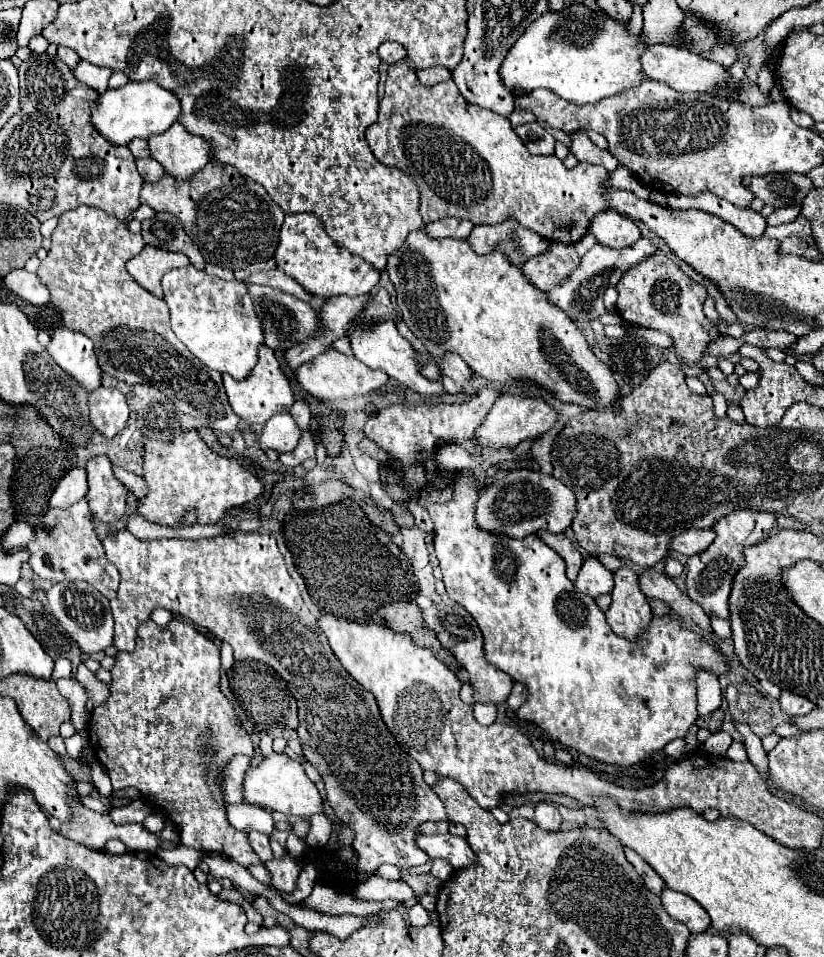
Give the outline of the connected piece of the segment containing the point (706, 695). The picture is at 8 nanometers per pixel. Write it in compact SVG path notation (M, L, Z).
M699 670L695 680L697 680L697 700L699 700L697 708L701 716L707 716L721 706L721 686L717 676L709 674L707 670Z

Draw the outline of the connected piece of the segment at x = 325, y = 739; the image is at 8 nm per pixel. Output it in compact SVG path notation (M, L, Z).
M111 532L103 540L103 546L107 560L121 572L121 588L115 600L111 600L117 650L131 652L135 648L139 624L147 622L155 608L165 608L171 614L179 614L185 620L207 628L219 640L229 642L233 646L235 660L261 660L273 666L291 688L291 694L299 706L297 728L303 742L303 756L319 770L325 782L327 800L333 812L337 812L337 818L355 832L355 864L341 864L339 860L333 862L329 852L313 848L313 860L319 866L321 880L331 878L331 886L341 888L353 882L357 874L375 874L381 864L409 868L429 860L429 856L415 844L415 836L419 834L419 824L427 820L447 820L445 806L433 788L425 784L421 766L397 746L395 738L385 728L373 694L361 688L335 658L325 634L321 634L321 628L317 626L315 616L303 604L297 584L287 572L285 558L279 552L273 534L235 532L233 536L217 538L161 538L145 542L137 540L131 532Z

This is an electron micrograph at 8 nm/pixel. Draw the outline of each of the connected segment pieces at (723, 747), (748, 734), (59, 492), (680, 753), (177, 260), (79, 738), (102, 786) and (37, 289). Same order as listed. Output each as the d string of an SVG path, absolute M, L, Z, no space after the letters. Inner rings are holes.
M719 730L719 732L713 732L707 740L705 740L705 750L709 752L709 754L713 754L713 756L725 756L725 752L727 752L727 748L731 746L731 742L733 742L733 738L725 732L725 730Z
M734 722L734 725L745 738L745 748L747 748L749 762L753 762L757 766L757 770L763 778L767 778L767 754L761 746L761 740L751 732L749 725L739 722Z
M77 466L61 478L61 482L57 484L57 488L49 498L49 506L67 508L79 498L83 498L85 494L87 494L87 474L85 474L85 468Z
M677 738L669 742L663 749L663 752L678 761L683 759L686 755L686 742L684 738Z
M145 246L141 254L137 254L135 258L131 258L127 262L127 272L145 290L162 298L161 278L165 276L165 272L169 272L173 268L181 268L181 266L189 266L189 258L185 254L161 250L155 246Z
M79 732L79 734L73 734L71 738L66 738L64 740L67 754L72 758L79 758L81 756L81 748L83 748L83 744L87 742L89 738L87 738L87 732Z
M95 762L95 766L91 766L91 780L93 780L95 790L101 796L109 796L111 794L113 788L111 788L111 782L109 782L109 774L107 774L107 770L99 762Z
M13 270L9 272L5 278L5 288L11 290L13 294L17 294L19 298L23 298L25 302L33 304L33 306L41 306L49 302L49 290L39 282L37 274L31 274L27 270Z

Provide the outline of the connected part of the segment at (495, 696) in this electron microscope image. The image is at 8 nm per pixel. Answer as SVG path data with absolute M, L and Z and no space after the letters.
M435 600L431 608L423 610L423 620L425 620L427 628L437 634L441 646L447 648L457 658L457 662L467 670L469 682L471 682L471 688L473 688L473 702L475 704L477 702L479 704L505 702L505 698L511 692L513 680L509 678L509 674L491 666L485 660L485 656L483 656L483 636L481 636L481 630L477 626L477 622L469 616L469 612L465 612L459 604L443 604L443 602Z

